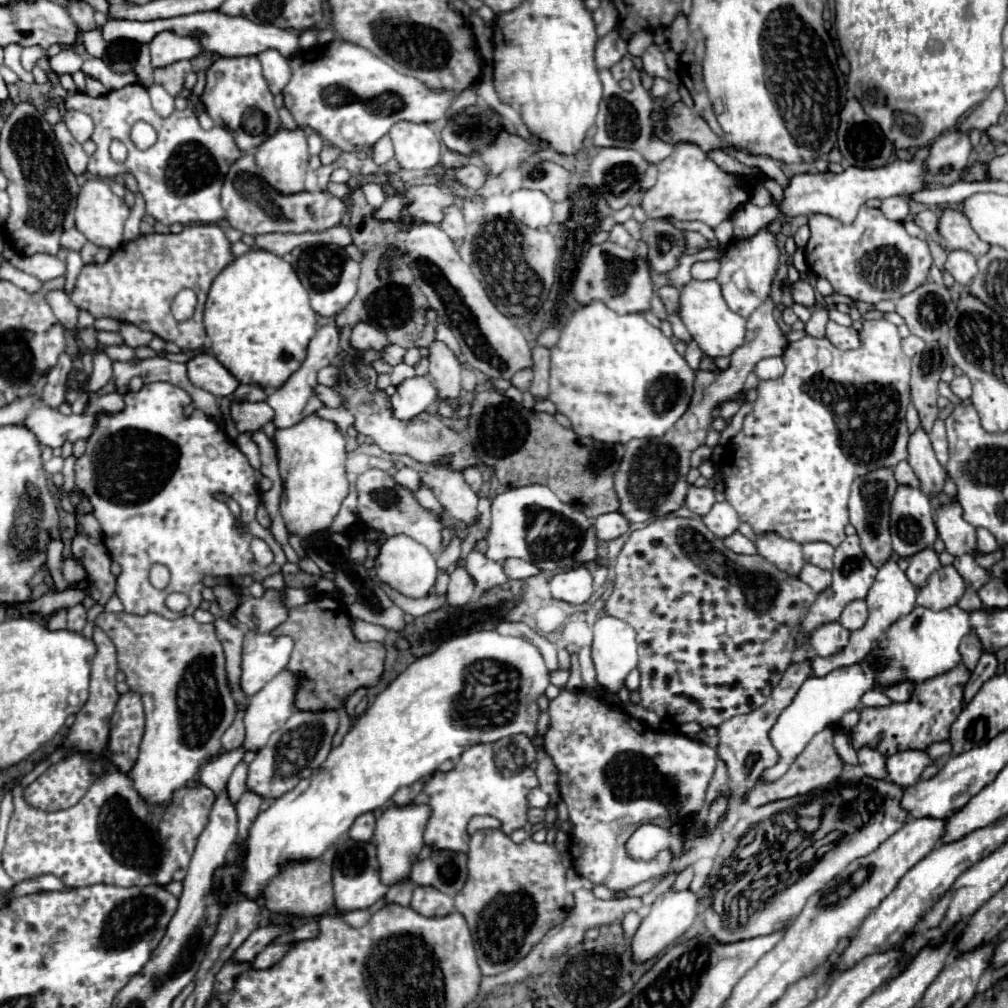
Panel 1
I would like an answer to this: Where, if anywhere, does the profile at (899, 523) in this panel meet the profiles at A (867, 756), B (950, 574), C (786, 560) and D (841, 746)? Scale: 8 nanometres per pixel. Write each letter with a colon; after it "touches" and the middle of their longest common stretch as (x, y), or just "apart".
A: apart
B: apart
C: apart
D: apart

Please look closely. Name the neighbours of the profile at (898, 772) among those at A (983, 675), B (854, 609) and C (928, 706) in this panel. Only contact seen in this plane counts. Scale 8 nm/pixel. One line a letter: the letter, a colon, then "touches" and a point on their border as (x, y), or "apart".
A: apart
B: apart
C: touches (905, 750)

